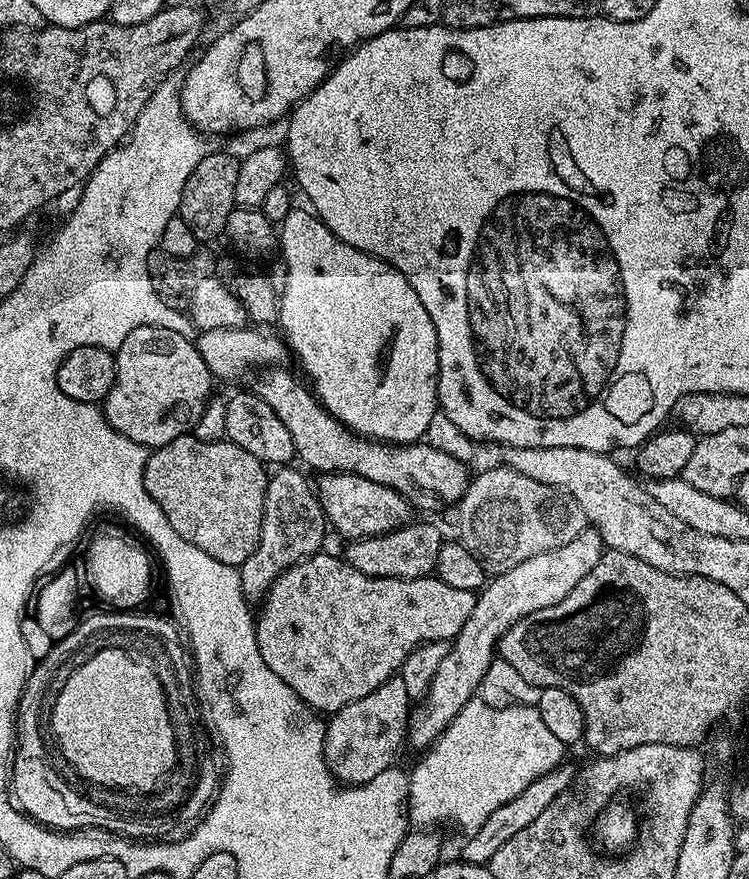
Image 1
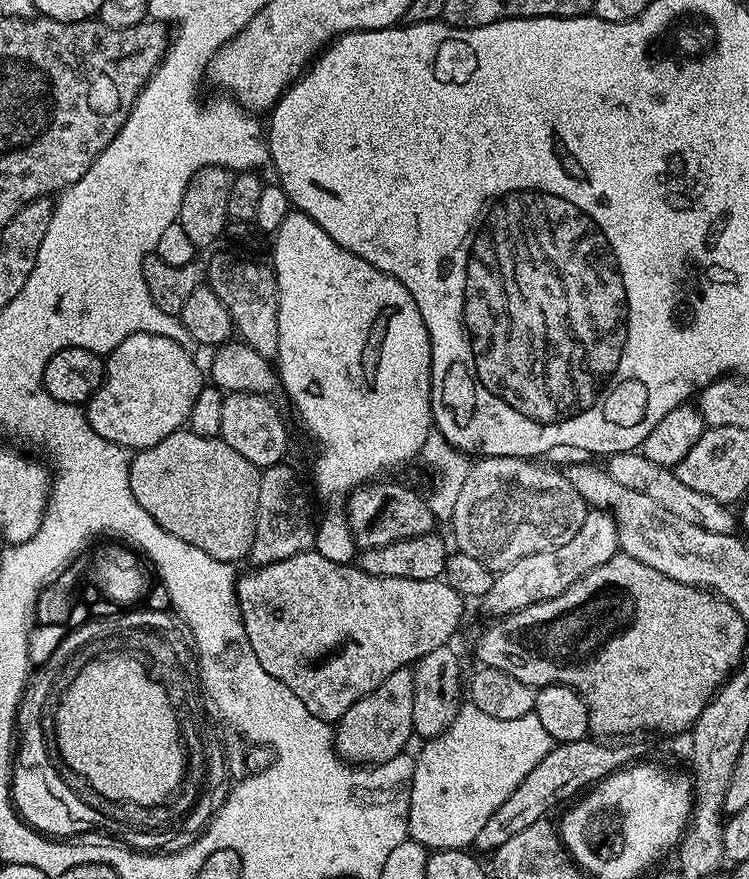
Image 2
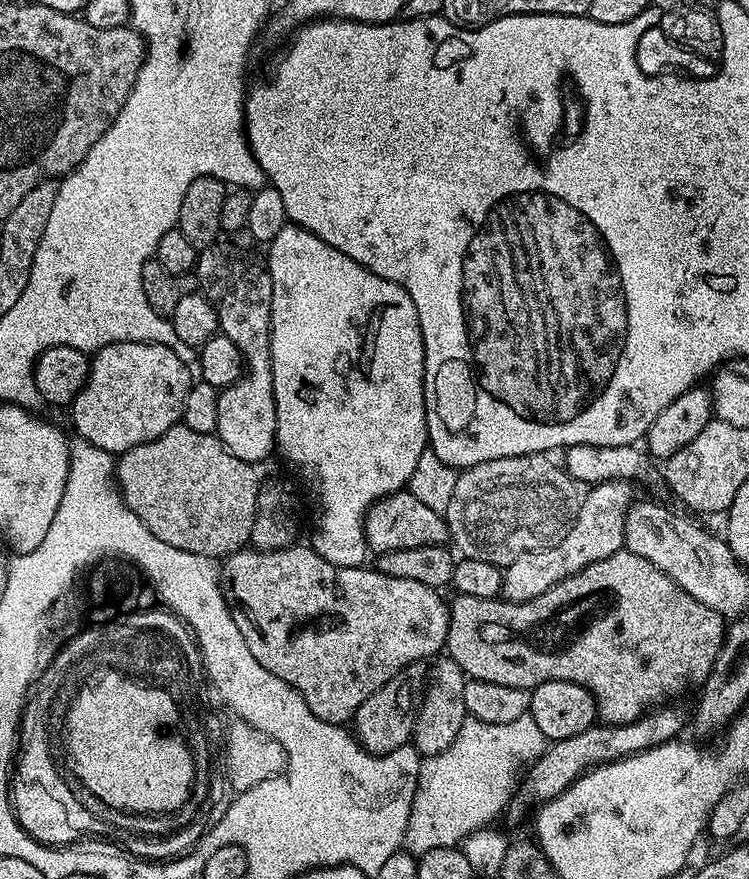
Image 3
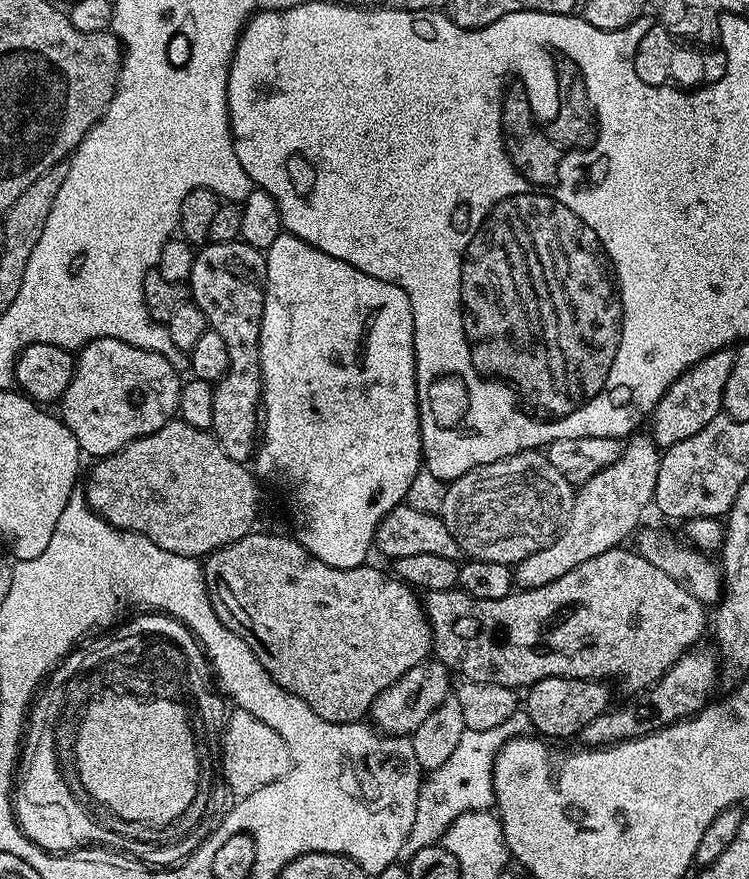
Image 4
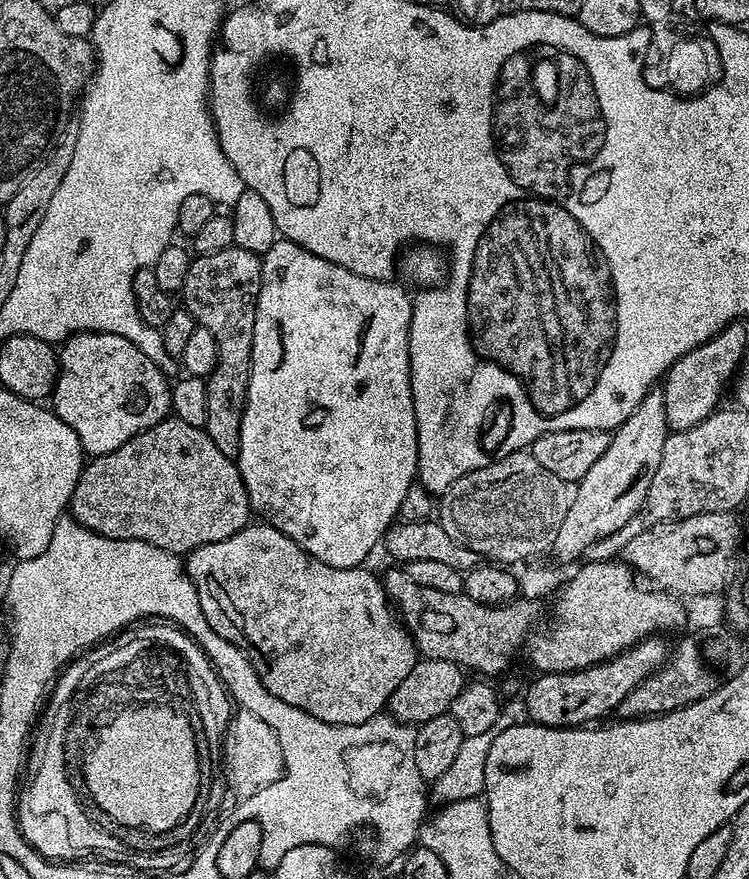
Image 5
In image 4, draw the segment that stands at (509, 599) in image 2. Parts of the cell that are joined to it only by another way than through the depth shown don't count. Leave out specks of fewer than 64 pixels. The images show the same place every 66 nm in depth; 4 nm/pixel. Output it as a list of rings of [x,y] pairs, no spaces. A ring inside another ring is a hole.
[[[633,435],[623,445],[618,462],[606,466],[601,472],[594,474],[594,478],[590,478],[585,484],[579,485],[576,500],[572,504],[572,513],[560,535],[542,550],[530,554],[515,565],[514,580],[521,589],[541,588],[558,578],[562,578],[562,574],[570,574],[570,570],[574,570],[574,566],[582,566],[582,562],[586,562],[590,558],[598,558],[598,554],[606,554],[606,550],[621,547],[627,541],[624,539],[632,531],[635,533],[641,527],[640,515],[647,508],[650,508],[656,495],[658,466],[660,465],[662,452],[652,441],[651,435],[640,435]]]

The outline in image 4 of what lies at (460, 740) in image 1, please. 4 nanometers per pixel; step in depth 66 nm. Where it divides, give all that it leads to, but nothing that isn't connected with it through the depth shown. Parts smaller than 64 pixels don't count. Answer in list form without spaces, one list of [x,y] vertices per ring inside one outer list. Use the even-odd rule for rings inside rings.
[[[517,710],[502,726],[489,732],[464,731],[462,742],[458,742],[454,754],[442,762],[442,766],[431,769],[429,778],[421,779],[418,794],[418,810],[414,810],[414,826],[406,834],[406,842],[400,851],[400,860],[406,862],[431,844],[439,845],[448,827],[467,812],[483,812],[494,804],[492,794],[492,771],[496,761],[496,751],[514,736],[523,736],[529,731],[527,711]]]

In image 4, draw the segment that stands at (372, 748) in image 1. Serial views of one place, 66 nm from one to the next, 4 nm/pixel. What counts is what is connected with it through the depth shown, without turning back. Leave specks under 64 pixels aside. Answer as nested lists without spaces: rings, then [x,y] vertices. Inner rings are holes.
[[[435,658],[418,662],[418,666],[410,666],[410,670],[406,670],[406,674],[402,674],[402,678],[394,682],[394,686],[386,686],[386,690],[382,690],[382,694],[374,698],[371,723],[383,735],[411,737],[412,732],[418,730],[418,726],[422,726],[422,722],[430,718],[430,714],[434,714],[436,707],[443,700],[449,699],[450,689],[453,687],[451,678],[453,679],[450,669]]]

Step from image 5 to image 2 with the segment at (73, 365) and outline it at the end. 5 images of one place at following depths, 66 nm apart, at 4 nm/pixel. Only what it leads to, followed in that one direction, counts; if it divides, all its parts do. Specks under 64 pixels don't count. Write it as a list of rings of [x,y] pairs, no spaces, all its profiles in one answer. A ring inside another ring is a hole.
[[[130,334],[117,348],[107,353],[104,365],[104,381],[95,394],[88,399],[86,415],[88,425],[102,438],[129,450],[158,446],[162,438],[181,431],[194,410],[194,398],[206,386],[206,376],[200,373],[193,353],[178,346],[162,334]]]

